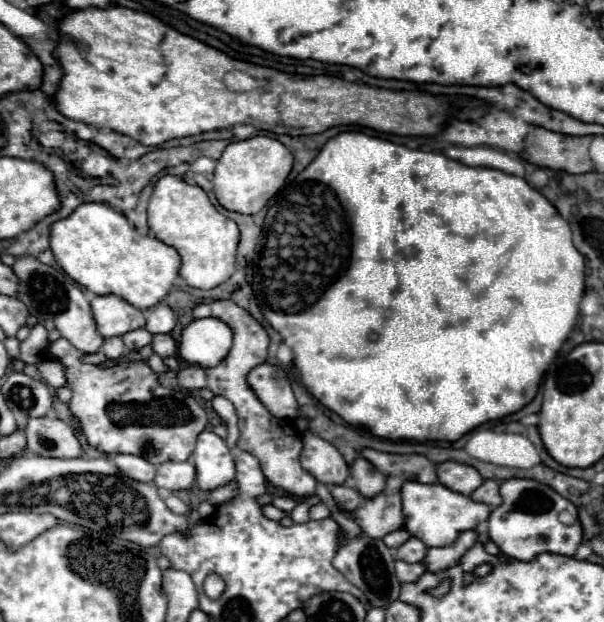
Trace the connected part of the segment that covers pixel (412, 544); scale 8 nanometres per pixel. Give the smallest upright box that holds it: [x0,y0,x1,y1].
[395,537,427,563]

